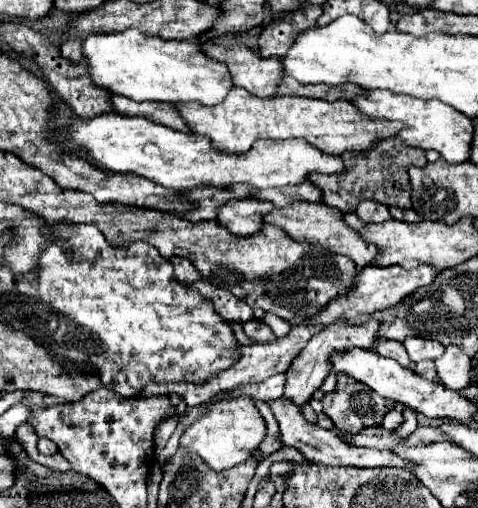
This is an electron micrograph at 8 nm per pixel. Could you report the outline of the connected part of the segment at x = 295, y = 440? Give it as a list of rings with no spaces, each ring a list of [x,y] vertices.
[[[277,398],[267,402],[271,412],[275,414],[279,428],[281,428],[281,440],[287,446],[293,446],[303,452],[305,458],[315,460],[319,464],[331,464],[331,466],[359,466],[359,468],[375,468],[375,466],[399,466],[407,468],[407,460],[399,460],[391,450],[375,450],[375,448],[359,448],[353,444],[345,444],[335,436],[331,430],[321,428],[319,424],[311,424],[309,420],[303,418],[301,410],[287,398]]]

